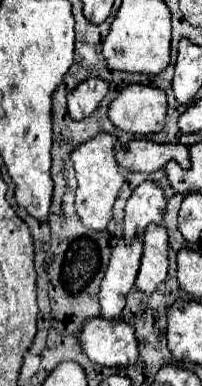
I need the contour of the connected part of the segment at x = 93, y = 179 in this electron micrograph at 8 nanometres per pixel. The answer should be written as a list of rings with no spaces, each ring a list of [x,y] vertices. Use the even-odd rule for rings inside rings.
[[[99,134],[99,136],[91,138],[89,142],[81,144],[71,154],[75,172],[77,172],[77,182],[79,182],[77,194],[75,194],[75,210],[77,210],[77,216],[81,218],[81,222],[95,232],[103,232],[107,228],[107,224],[111,222],[113,202],[119,194],[119,188],[125,182],[123,170],[119,168],[117,160],[115,160],[115,144],[117,144],[117,138],[113,134]]]

